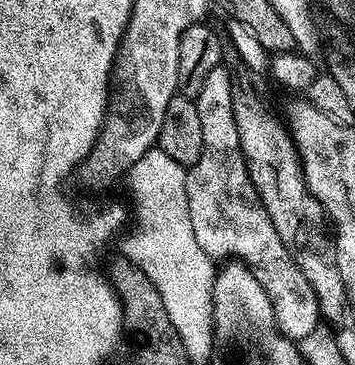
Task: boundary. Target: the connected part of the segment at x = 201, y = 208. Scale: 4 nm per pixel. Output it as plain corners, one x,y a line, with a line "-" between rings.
207,75
203,91
199,91
195,98
199,119
203,123
203,155
188,166
185,174
191,228
195,230
195,239
199,239
199,247
203,247
209,257
236,259
252,271
271,299
279,332
298,343
319,324
319,303
315,291
311,291
311,283
303,279
303,271
295,267
287,247
283,247
283,239
279,239
279,231
275,231
275,223
271,223
271,215
267,215
251,183
233,118
234,92
235,85
230,80
225,91
221,87
221,99
225,97
223,109
215,109
213,77

